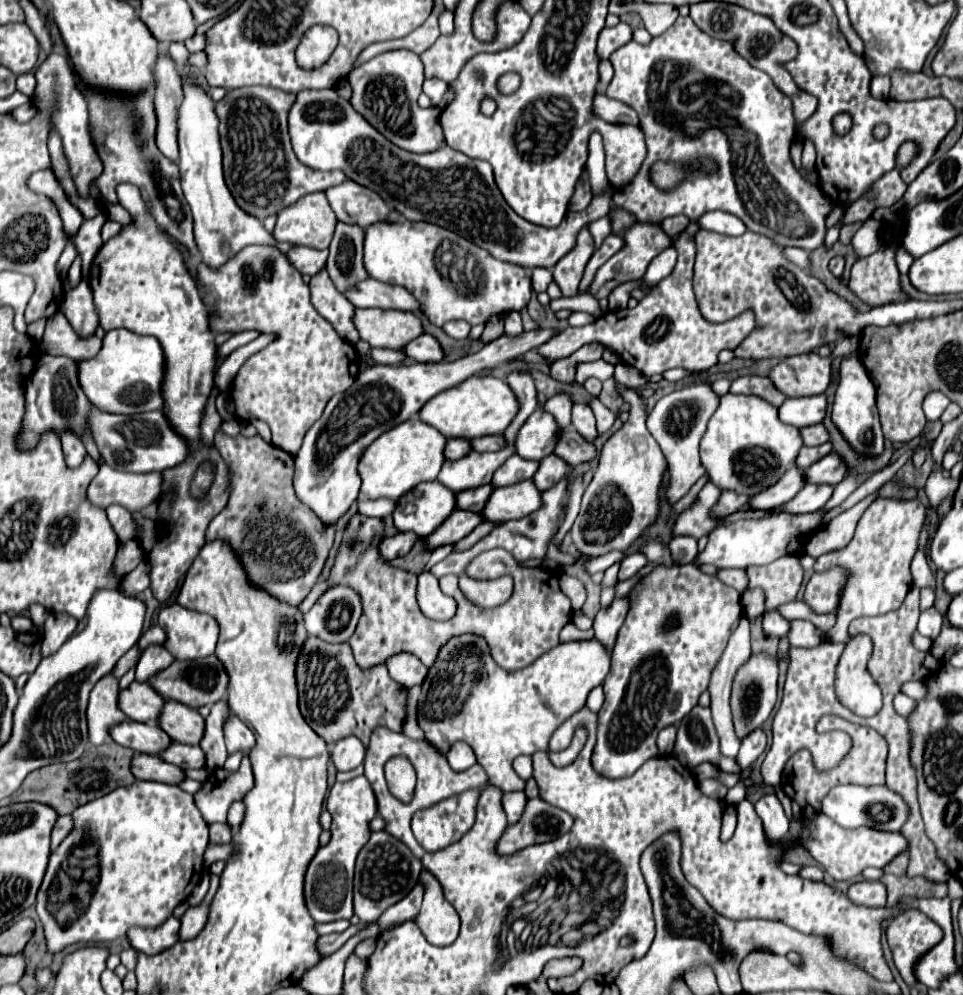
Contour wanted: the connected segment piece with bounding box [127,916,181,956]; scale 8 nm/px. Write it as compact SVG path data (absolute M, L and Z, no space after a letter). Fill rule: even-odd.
M171 916L159 928L131 928L131 932L127 936L135 950L151 956L151 954L159 954L179 942L179 926L181 926L179 920Z

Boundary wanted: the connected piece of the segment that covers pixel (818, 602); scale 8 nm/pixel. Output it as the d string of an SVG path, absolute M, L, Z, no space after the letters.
M831 568L821 574L813 574L807 582L803 602L811 606L815 614L835 612L839 604L839 596L845 584L845 574L839 568Z

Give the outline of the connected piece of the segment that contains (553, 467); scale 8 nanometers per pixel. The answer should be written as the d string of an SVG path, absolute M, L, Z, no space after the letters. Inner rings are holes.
M551 454L551 456L547 456L547 458L541 460L539 470L533 476L533 482L535 482L535 486L539 490L545 492L545 490L553 488L559 480L569 478L569 474L571 474L571 466L563 464L563 460L559 460L559 456Z

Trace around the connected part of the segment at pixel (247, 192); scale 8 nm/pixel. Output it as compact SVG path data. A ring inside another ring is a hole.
M249 86L229 90L225 98L215 104L215 112L221 122L219 134L227 188L231 188L237 204L259 220L269 214L277 214L309 192L327 190L329 186L341 184L345 180L345 174L339 170L321 172L299 164L291 150L287 132L287 114L293 102L293 92L283 92L269 86Z

